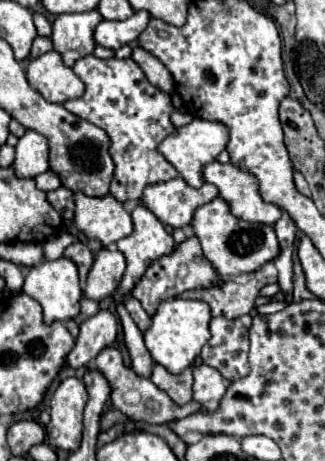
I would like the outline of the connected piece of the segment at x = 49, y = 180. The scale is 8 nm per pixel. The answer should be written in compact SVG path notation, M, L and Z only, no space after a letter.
M52 170L36 176L34 182L36 182L36 188L42 192L50 192L50 190L60 188L60 178L56 178L56 174L52 174Z

